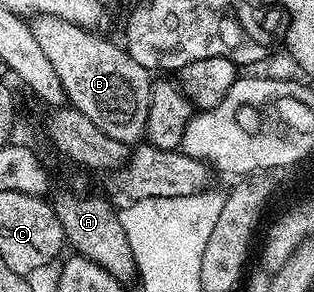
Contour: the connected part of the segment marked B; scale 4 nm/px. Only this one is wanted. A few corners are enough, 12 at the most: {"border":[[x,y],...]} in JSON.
{"border":[[33,17],[71,108],[132,147],[150,115],[150,70],[127,48]]}

